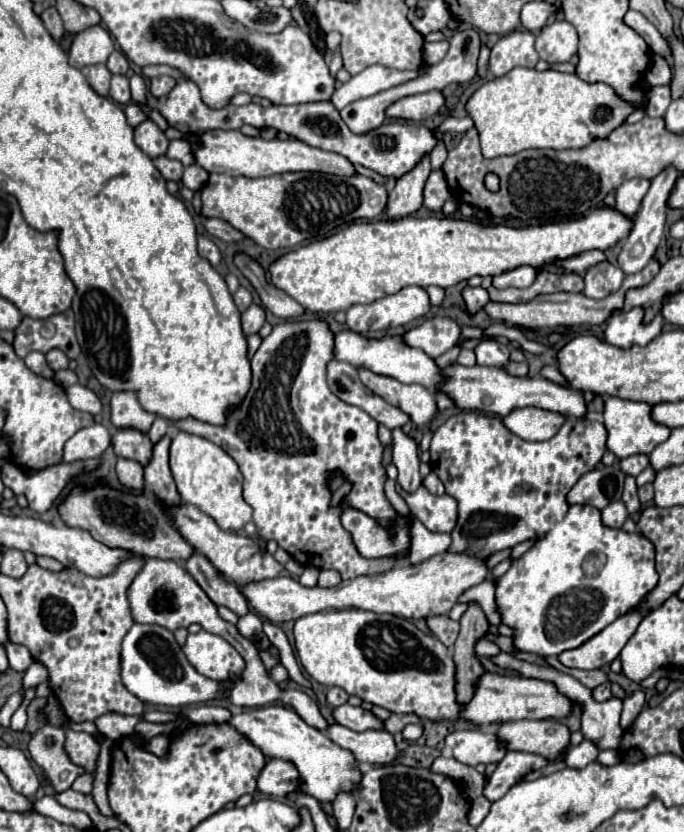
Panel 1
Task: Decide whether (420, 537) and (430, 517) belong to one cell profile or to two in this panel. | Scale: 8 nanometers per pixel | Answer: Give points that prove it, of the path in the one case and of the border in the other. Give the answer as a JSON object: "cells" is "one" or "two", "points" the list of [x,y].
{"cells":"two","points":[[414,518],[419,519],[419,521],[423,523],[423,525],[429,531],[451,534]]}

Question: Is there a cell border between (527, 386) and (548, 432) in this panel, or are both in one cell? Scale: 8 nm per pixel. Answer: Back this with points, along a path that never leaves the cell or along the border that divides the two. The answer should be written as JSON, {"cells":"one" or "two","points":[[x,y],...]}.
{"cells":"two","points":[[502,418],[505,415],[509,415],[513,409],[530,406],[538,407],[545,411],[552,411],[566,418]]}

